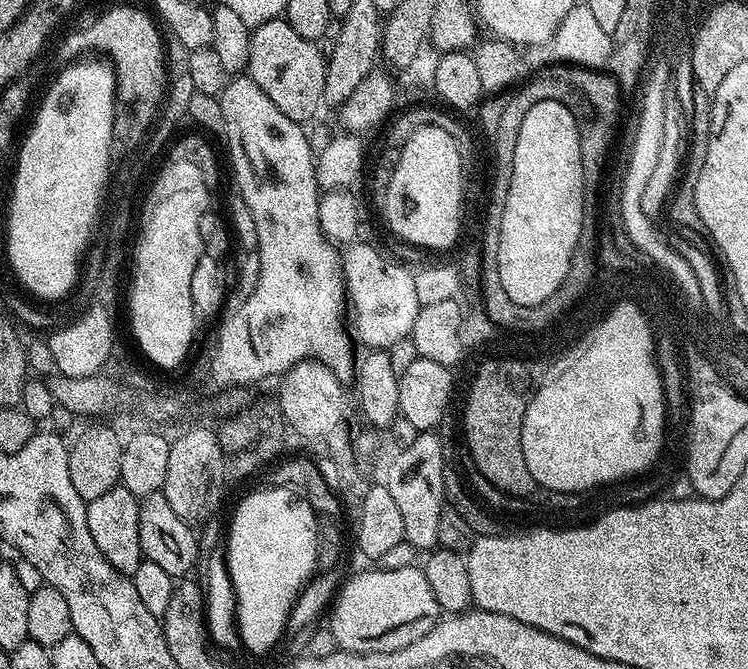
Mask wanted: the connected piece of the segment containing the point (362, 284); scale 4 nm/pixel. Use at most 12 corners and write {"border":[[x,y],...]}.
{"border":[[353,243],[342,256],[350,328],[365,349],[412,335],[413,269]]}

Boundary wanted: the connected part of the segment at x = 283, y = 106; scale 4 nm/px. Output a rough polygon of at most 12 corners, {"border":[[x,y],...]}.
{"border":[[255,25],[246,74],[301,126],[324,104],[319,43]]}

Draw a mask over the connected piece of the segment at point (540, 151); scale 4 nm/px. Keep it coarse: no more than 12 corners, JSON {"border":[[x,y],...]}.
{"border":[[574,114],[518,121],[502,214],[502,287],[548,294],[580,206]]}

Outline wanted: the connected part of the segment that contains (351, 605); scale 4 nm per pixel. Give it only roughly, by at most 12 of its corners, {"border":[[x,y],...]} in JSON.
{"border":[[416,566],[360,572],[334,597],[342,652],[410,646],[442,616]]}

